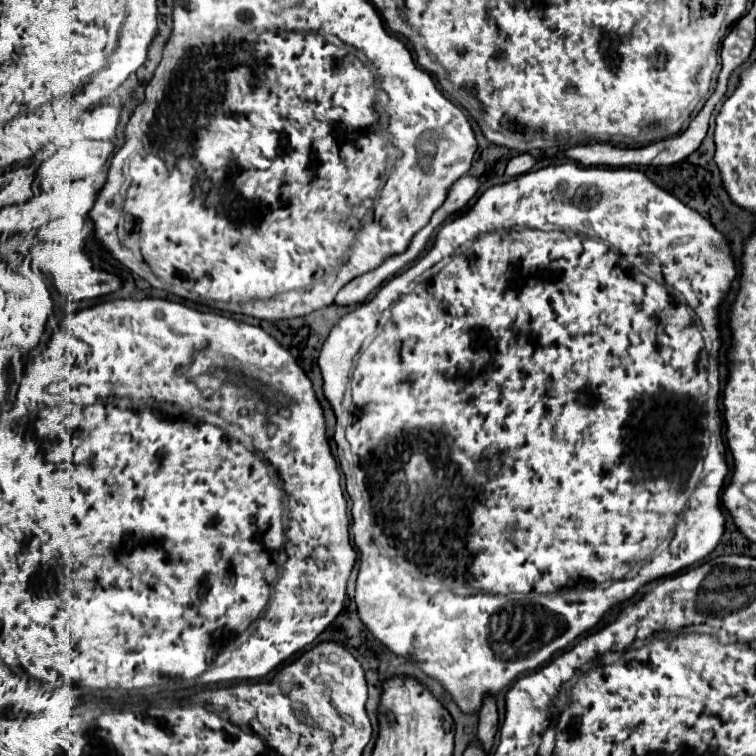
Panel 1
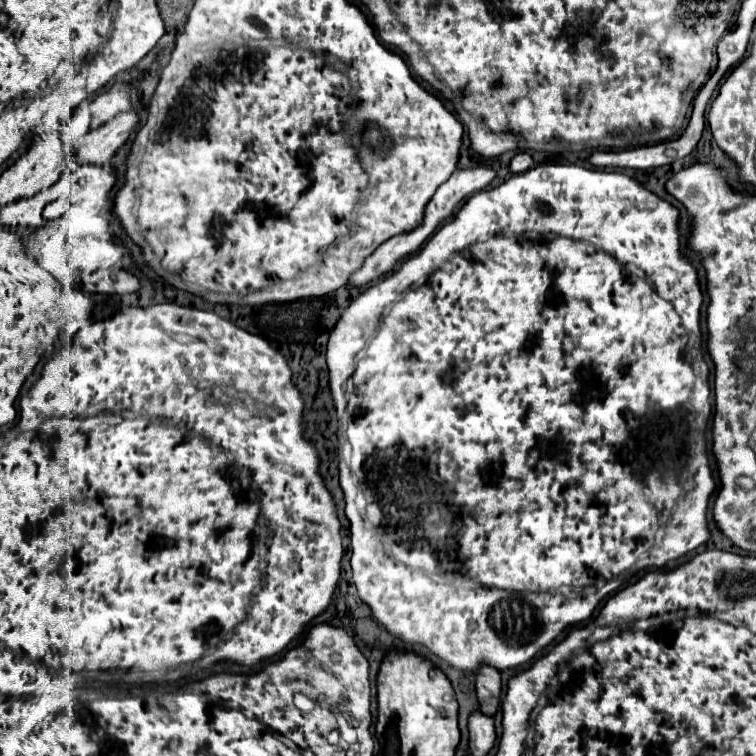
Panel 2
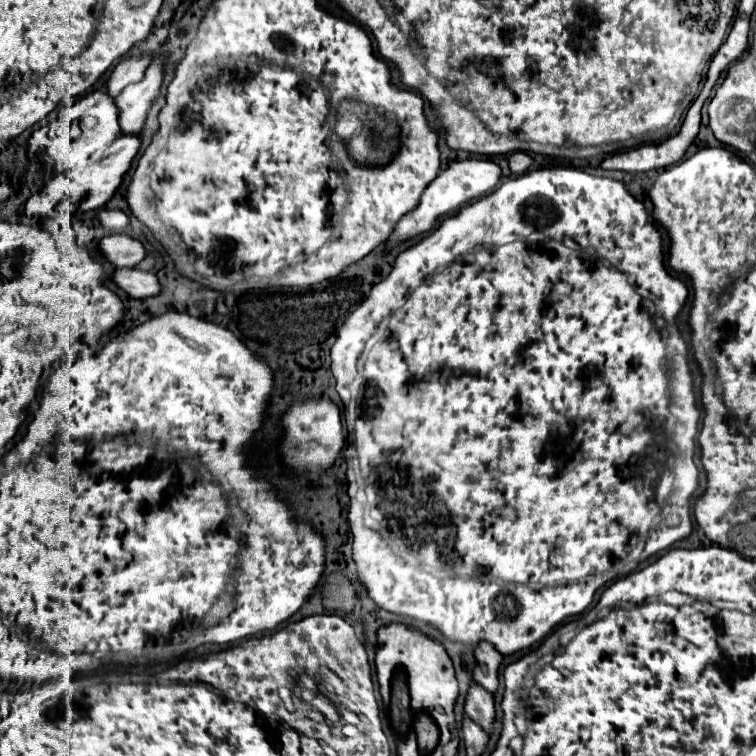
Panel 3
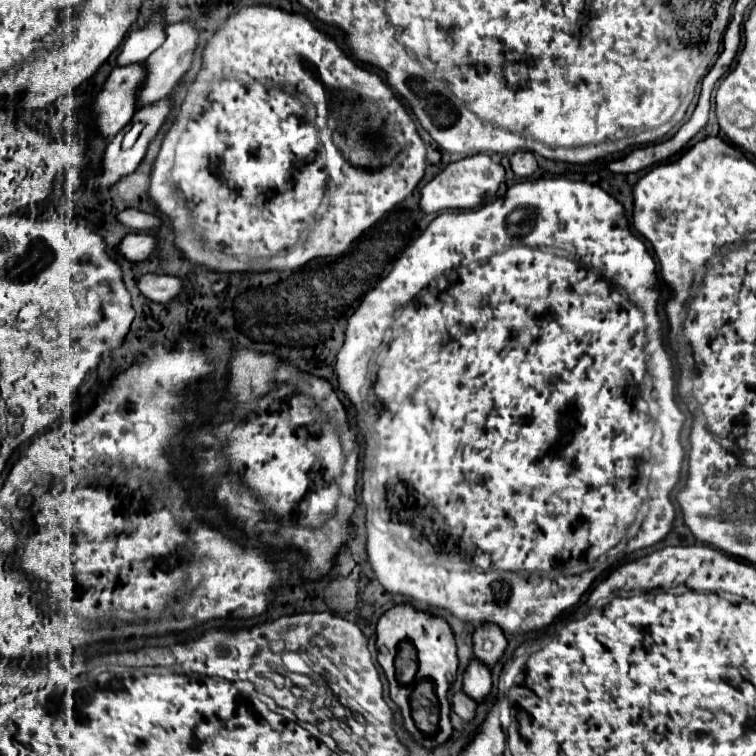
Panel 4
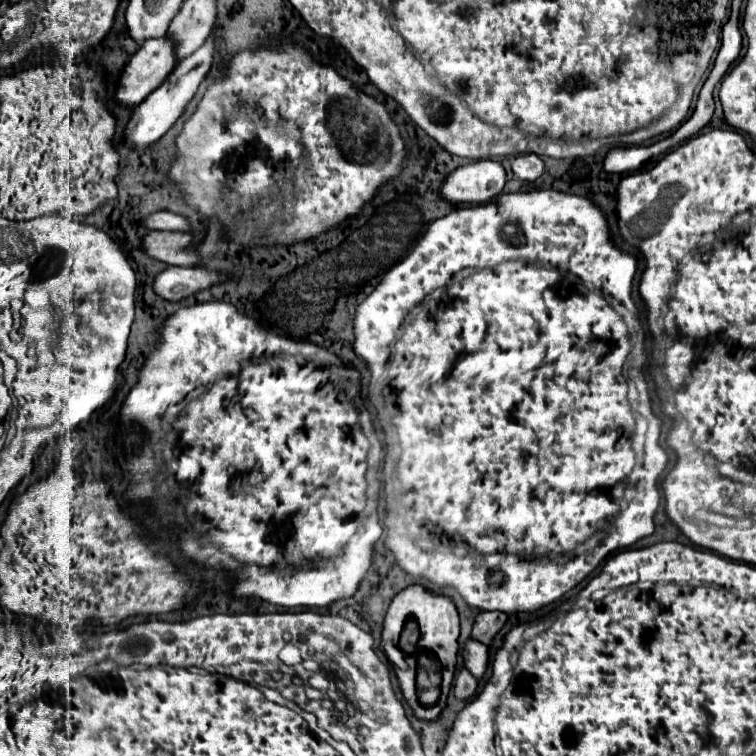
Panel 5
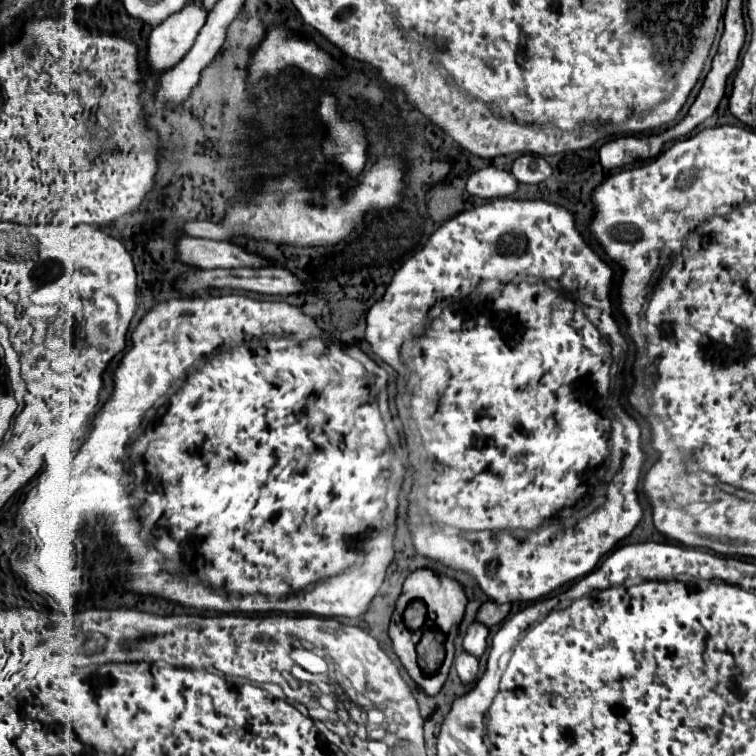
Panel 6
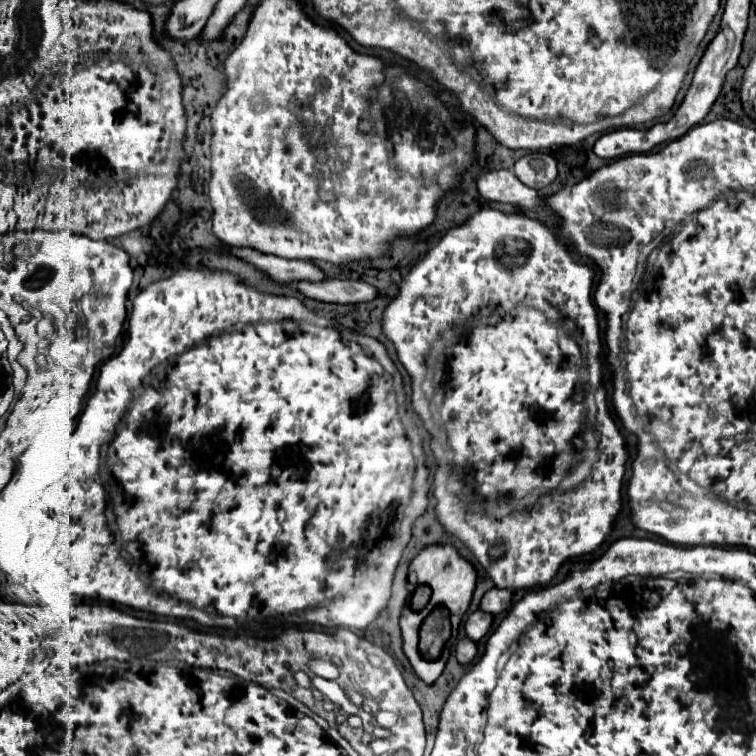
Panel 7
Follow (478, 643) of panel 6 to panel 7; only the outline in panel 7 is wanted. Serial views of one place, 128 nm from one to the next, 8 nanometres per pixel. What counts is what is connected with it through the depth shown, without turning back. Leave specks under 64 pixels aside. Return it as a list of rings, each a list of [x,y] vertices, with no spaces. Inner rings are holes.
[[[476,610],[468,616],[466,620],[466,636],[474,642],[478,642],[488,630],[490,630],[490,624],[492,624],[492,616],[488,612],[482,612],[482,610]]]

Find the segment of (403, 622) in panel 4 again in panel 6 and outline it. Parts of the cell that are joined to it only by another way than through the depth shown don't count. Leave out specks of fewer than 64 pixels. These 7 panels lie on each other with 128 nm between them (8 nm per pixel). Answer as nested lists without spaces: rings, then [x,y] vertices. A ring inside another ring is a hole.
[[[418,568],[414,572],[408,574],[406,582],[404,582],[404,590],[396,602],[396,610],[394,610],[394,622],[398,624],[400,622],[400,616],[404,614],[404,608],[408,606],[410,600],[414,598],[420,598],[426,602],[428,606],[428,616],[426,616],[426,624],[424,628],[440,628],[444,634],[450,634],[450,632],[456,632],[458,624],[462,622],[462,616],[464,616],[464,608],[468,604],[468,598],[464,594],[464,586],[460,582],[456,582],[454,578],[448,578],[444,574],[438,574],[436,570],[432,568]],[[442,666],[434,676],[426,676],[426,674],[422,674],[422,672],[412,672],[410,674],[412,676],[412,680],[426,692],[426,694],[436,694],[442,686],[444,686],[444,682],[446,682],[446,676],[448,676],[448,666]]]

